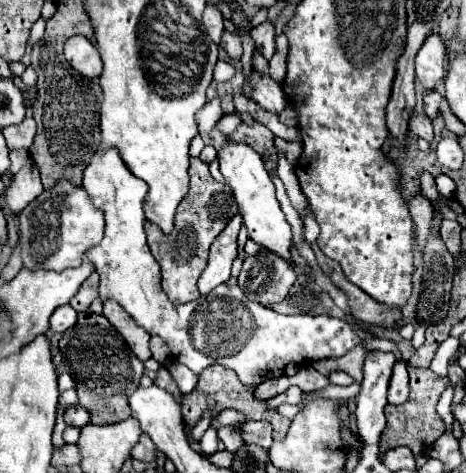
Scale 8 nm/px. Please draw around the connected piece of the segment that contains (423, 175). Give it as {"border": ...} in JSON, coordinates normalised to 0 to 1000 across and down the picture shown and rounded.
{"border":[[[901,364],[901,406],[923,427],[931,427],[940,419],[940,402],[936,402],[936,389],[931,389],[931,372],[923,364]]]}

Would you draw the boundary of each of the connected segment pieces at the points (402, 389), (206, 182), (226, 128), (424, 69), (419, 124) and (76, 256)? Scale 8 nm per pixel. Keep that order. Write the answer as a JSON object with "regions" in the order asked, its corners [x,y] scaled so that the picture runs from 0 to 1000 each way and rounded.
{"regions":[[[[850,765],[845,786],[837,799],[837,820],[833,820],[833,850],[837,854],[863,854],[876,841],[876,786],[871,786],[871,765]]],[[[429,334],[408,338],[408,402],[382,436],[373,490],[348,503],[348,490],[330,482],[326,469],[313,469],[318,520],[326,541],[348,567],[348,609],[365,626],[373,643],[395,643],[421,634],[429,626],[421,596],[438,575],[438,558],[446,554],[446,529],[464,499],[481,486],[489,465],[511,452],[511,436],[494,393],[455,376],[446,347]]],[[[509,237],[483,241],[468,258],[468,273],[481,288],[489,290],[517,260],[519,254]]],[[[923,72],[893,118],[893,165],[914,195],[940,190],[957,161],[953,93],[940,72]]],[[[884,241],[880,245],[880,258],[876,258],[876,271],[880,271],[880,279],[888,279],[888,283],[897,283],[901,292],[910,292],[910,296],[927,296],[927,258],[914,249],[914,245],[906,245],[906,241]]],[[[124,381],[120,397],[94,402],[73,427],[64,427],[43,448],[43,507],[47,507],[47,550],[60,571],[142,571],[163,567],[180,554],[189,524],[219,507],[223,452],[206,444],[180,393],[146,389],[146,381]]]]}

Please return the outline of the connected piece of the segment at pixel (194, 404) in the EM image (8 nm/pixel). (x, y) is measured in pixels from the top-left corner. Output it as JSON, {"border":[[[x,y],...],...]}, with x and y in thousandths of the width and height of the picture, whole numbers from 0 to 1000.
{"border":[[[459,770],[451,778],[442,778],[442,786],[429,791],[425,816],[408,833],[391,837],[391,879],[395,879],[403,901],[416,901],[433,884],[433,871],[446,867],[446,863],[464,863],[468,871],[481,867],[481,863],[506,863],[519,875],[528,875],[532,888],[575,888],[588,901],[588,930],[605,930],[614,922],[618,905],[622,905],[622,888],[605,884],[592,867],[575,867],[571,850],[549,846],[541,837],[541,829],[545,829],[545,820],[524,816],[498,782],[489,782],[489,778],[472,774],[472,770]]]}

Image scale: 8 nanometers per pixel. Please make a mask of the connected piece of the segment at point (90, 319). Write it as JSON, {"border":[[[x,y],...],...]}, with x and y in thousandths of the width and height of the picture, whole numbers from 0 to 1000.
{"border":[[[202,660],[167,664],[167,681],[129,719],[137,774],[150,782],[172,858],[193,871],[197,896],[245,896],[279,879],[275,837],[296,820],[309,770],[279,744],[266,715],[223,668]]]}

